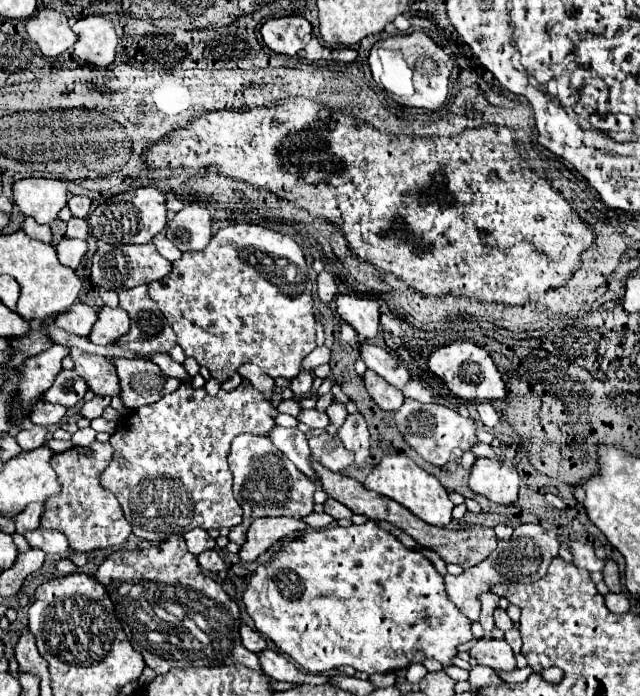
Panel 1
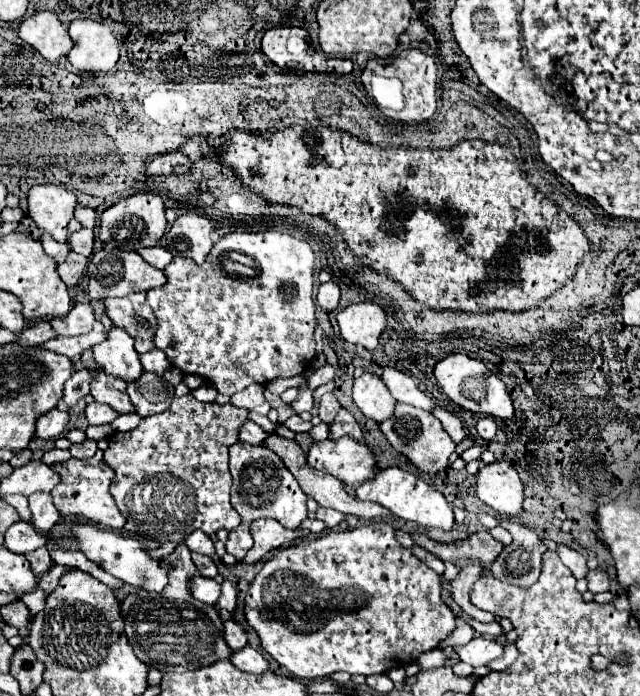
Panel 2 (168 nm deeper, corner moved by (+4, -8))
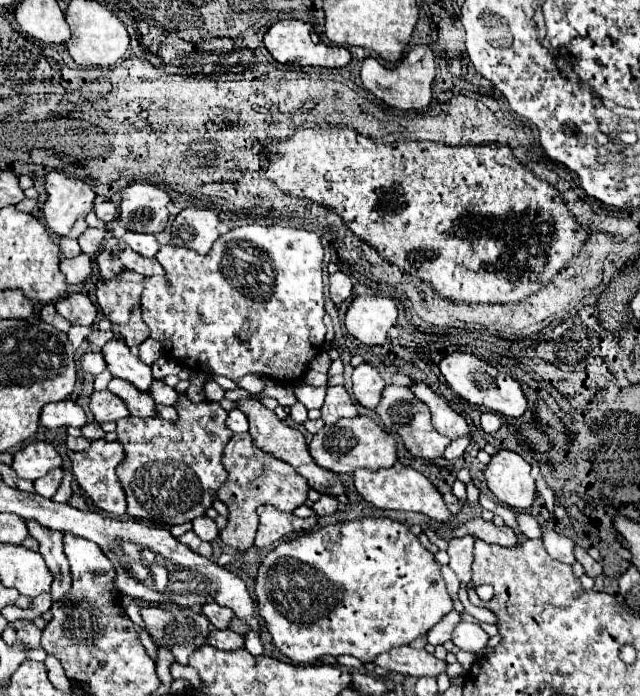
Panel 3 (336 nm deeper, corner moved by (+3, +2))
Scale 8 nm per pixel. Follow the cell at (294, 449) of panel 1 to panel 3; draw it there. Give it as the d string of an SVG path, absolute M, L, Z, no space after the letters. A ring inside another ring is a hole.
M231 410L231 412L229 412L227 426L229 426L233 432L247 432L247 430L249 430L249 420L245 418L245 414L243 414L241 410Z

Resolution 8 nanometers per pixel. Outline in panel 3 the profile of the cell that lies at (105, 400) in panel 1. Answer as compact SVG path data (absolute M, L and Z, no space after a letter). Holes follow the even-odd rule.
M109 390L93 392L91 402L89 402L89 410L97 422L109 422L109 420L117 422L119 418L129 416L127 406Z

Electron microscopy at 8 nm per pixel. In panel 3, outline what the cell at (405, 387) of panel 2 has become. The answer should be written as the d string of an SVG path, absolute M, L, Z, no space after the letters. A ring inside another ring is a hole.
M413 380L411 384L411 392L421 398L421 402L425 402L433 414L433 426L437 432L447 434L451 440L469 434L469 426L465 422L463 416L459 416L441 396L437 396L425 382L417 382Z

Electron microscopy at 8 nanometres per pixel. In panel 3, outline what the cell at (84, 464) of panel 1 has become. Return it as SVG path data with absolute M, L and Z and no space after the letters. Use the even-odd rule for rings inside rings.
M97 440L91 444L91 448L87 452L67 452L69 460L71 460L71 470L73 476L77 480L77 484L81 486L81 490L85 492L85 496L89 496L93 500L93 504L113 516L123 516L127 510L127 500L125 500L125 492L117 480L115 468L117 464L123 460L123 448L119 442L107 442L107 440Z

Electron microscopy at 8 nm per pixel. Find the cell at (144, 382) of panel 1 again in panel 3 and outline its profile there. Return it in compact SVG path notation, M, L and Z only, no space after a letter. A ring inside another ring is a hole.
M153 380L153 384L149 386L149 392L147 392L157 404L167 404L167 406L173 406L175 404L175 398L177 398L177 392L175 388L167 386L163 380Z

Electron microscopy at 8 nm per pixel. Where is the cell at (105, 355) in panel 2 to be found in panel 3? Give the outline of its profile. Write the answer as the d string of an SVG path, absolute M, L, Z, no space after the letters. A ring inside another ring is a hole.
M113 338L103 346L103 356L107 362L107 368L113 376L129 380L135 388L147 392L153 376L151 368L135 354L131 354L129 346L121 338Z

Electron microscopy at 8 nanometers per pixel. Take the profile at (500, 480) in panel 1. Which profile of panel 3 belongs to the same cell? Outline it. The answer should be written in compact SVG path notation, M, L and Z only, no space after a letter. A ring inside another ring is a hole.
M499 450L485 468L485 482L493 496L511 508L529 508L535 502L531 466L515 452Z

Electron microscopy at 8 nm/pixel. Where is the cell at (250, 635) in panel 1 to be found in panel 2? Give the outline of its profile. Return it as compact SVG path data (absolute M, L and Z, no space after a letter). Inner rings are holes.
M224 620L222 626L224 626L224 640L232 650L240 650L248 644L246 632L242 630L240 624L236 624L234 620Z

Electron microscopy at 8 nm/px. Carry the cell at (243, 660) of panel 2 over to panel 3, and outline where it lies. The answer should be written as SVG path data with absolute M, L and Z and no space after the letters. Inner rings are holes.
M213 630L213 636L209 638L209 644L219 650L241 650L243 648L243 636L233 630Z

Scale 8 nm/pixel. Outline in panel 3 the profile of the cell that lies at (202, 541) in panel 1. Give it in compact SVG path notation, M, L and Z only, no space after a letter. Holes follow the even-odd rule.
M201 516L201 518L193 520L193 532L205 542L211 542L211 540L215 540L219 536L215 522L211 518L207 518L207 516Z

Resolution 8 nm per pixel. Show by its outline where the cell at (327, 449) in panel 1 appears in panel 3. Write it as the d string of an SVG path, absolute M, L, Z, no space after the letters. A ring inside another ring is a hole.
M355 416L349 420L341 418L337 424L321 428L313 436L313 440L309 444L309 452L319 466L323 466L331 472L337 472L337 474L351 474L357 468L369 468L371 472L375 472L379 468L393 466L393 462L397 460L397 442L393 440L391 434L387 434L371 418Z

